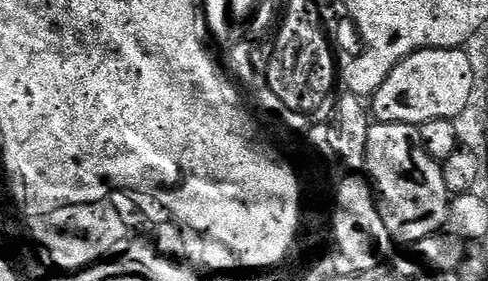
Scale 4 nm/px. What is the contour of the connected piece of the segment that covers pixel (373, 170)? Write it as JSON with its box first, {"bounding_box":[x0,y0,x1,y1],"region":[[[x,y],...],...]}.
{"bounding_box":[364,122,452,244],"region":[[[371,122],[364,168],[378,200],[378,212],[395,244],[424,241],[451,222],[452,196],[444,183],[442,163],[428,153],[421,130],[413,123]]]}

